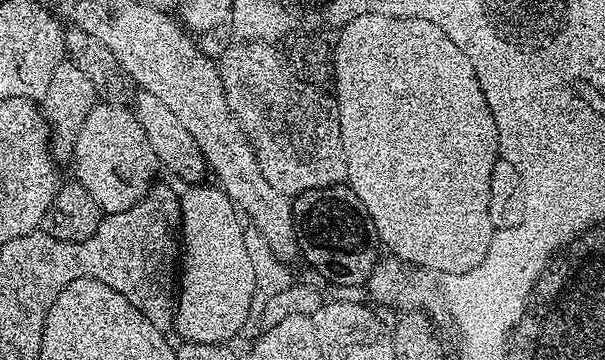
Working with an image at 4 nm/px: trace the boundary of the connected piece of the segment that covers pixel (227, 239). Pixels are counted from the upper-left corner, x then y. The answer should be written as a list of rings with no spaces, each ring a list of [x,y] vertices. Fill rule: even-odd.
[[[193,184],[188,187],[189,190],[186,192],[186,194],[182,193],[180,195],[181,200],[181,228],[179,231],[179,238],[180,241],[183,243],[183,261],[180,263],[179,266],[179,293],[177,295],[177,317],[175,319],[175,330],[176,333],[181,333],[180,336],[184,341],[187,342],[202,342],[203,344],[215,344],[216,342],[225,344],[228,343],[230,340],[229,338],[233,338],[236,336],[236,334],[240,335],[242,331],[245,329],[245,325],[247,324],[247,320],[251,315],[254,313],[253,308],[253,297],[255,296],[255,288],[257,287],[257,277],[255,276],[255,268],[253,267],[253,256],[251,253],[251,246],[250,243],[245,243],[245,230],[243,227],[241,227],[242,219],[239,217],[239,211],[236,206],[233,205],[233,202],[226,196],[225,191],[221,189],[220,185],[212,184],[213,186],[205,186],[206,184]]]

